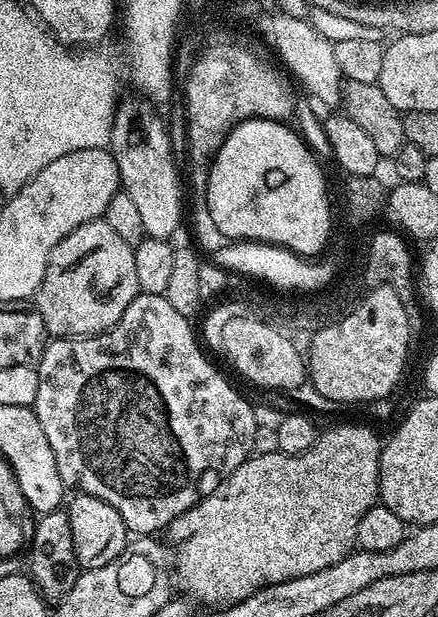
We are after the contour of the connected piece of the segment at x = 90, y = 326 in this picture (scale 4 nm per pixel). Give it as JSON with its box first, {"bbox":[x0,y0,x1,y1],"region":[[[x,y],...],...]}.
{"bbox":[35,218,139,337],"region":[[[104,218],[79,225],[59,245],[49,250],[43,281],[35,306],[43,317],[46,332],[53,337],[88,337],[110,331],[123,317],[123,309],[139,293],[135,281],[133,248],[118,237]]]}

